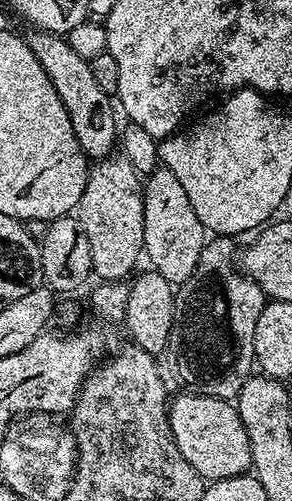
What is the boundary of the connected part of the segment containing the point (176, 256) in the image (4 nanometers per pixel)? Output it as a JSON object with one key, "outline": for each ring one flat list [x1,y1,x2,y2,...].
{"outline":[[163,165,146,175,142,183,144,193,144,249,151,270,158,272,173,285,184,283,194,273,200,254,206,242,206,228,194,213,186,189,178,182,178,177]]}

